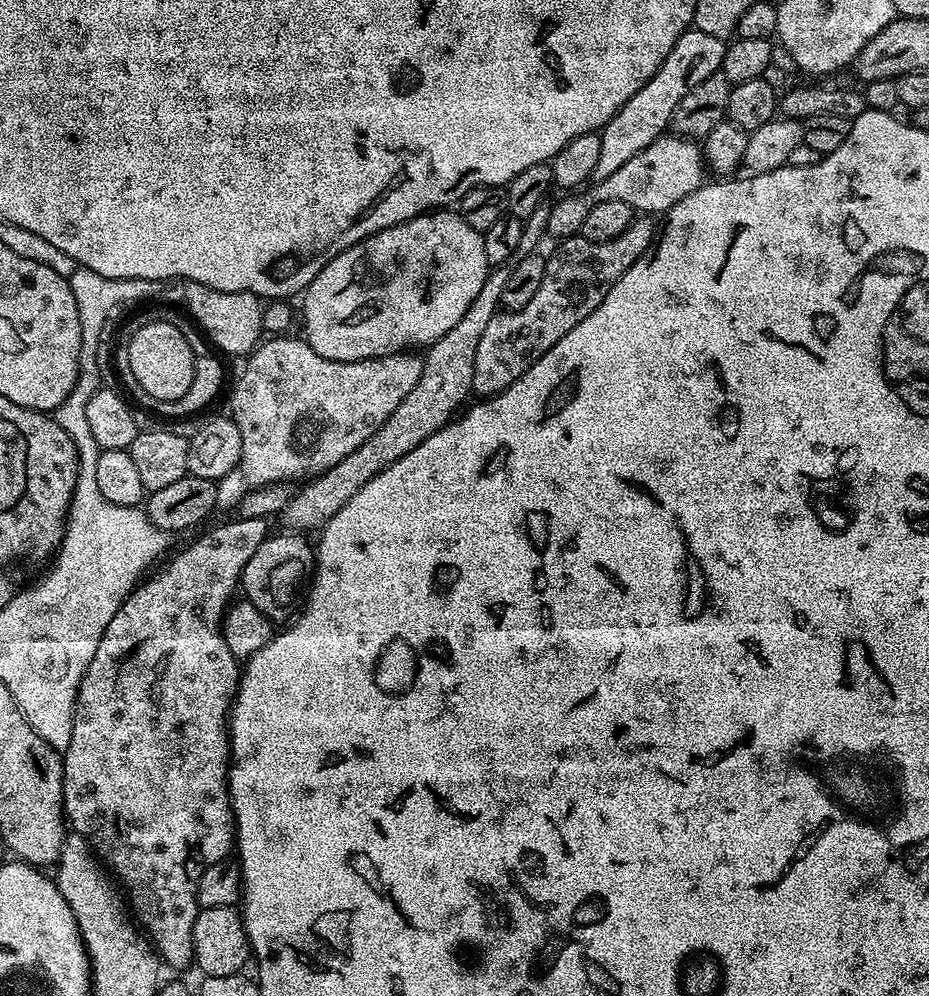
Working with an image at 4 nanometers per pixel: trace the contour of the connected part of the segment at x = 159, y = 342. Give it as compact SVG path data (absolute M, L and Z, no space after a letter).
M168 321L150 322L130 338L126 347L126 370L134 374L138 386L142 386L146 394L163 400L177 400L186 394L186 390L190 390L191 379L194 378L197 353L192 352L192 347L193 341L184 338L178 326Z

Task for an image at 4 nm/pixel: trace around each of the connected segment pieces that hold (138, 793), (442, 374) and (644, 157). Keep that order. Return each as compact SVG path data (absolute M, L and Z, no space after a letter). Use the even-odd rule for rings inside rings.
M265 518L235 519L202 533L189 548L182 549L157 576L134 588L120 603L118 614L110 618L110 626L106 626L102 634L102 642L98 642L98 650L94 650L94 662L90 662L80 683L74 710L74 730L70 730L70 746L62 752L64 810L71 831L77 832L79 836L87 836L93 853L107 865L111 875L122 885L127 903L139 927L146 933L161 961L172 968L184 968L187 964L193 963L192 935L198 911L196 902L198 878L202 878L202 874L219 860L229 859L236 839L236 818L232 814L232 799L228 793L228 765L230 763L230 713L236 699L236 689L240 686L242 668L236 656L230 654L230 646L226 646L222 621L225 612L233 603L232 595L241 587L246 562L250 562L254 550L258 550L258 546L262 546L262 542L268 539L270 529L268 529L269 521Z
M496 266L489 271L486 282L482 282L482 290L478 290L474 302L470 302L470 310L466 310L466 314L458 318L458 323L450 326L450 330L446 330L446 334L442 334L442 338L438 338L427 349L418 386L414 386L414 390L410 390L410 394L402 398L398 410L394 410L394 414L390 414L390 418L386 418L379 430L366 442L362 442L362 446L358 446L354 454L342 458L342 462L305 483L308 485L297 496L295 493L284 507L283 519L288 519L300 528L323 528L324 523L338 514L338 510L342 510L342 506L346 506L346 502L350 502L350 498L354 498L354 494L358 494L358 490L362 490L362 486L366 486L372 476L386 470L386 466L390 466L398 458L410 454L414 446L422 446L422 442L426 442L430 434L437 432L457 415L456 407L472 392L474 354L478 354L478 342L482 339L490 318L501 307L502 290L508 279L508 266Z
M675 134L659 136L654 142L650 142L650 146L646 146L646 150L634 154L630 162L625 162L615 174L610 174L610 178L597 180L584 190L589 192L561 195L564 197L550 207L547 235L575 237L582 226L582 218L586 218L586 214L590 214L590 210L598 202L626 202L626 206L630 206L636 214L668 212L678 202L682 202L686 194L694 194L694 190L705 183L704 172L706 173L704 153L695 139Z

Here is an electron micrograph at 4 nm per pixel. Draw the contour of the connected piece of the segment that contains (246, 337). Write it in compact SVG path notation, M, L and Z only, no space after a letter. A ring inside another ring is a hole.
M191 282L185 283L182 288L183 307L188 307L187 315L201 333L208 335L208 340L225 357L240 356L244 358L252 349L261 343L265 335L262 326L262 310L264 304L261 297L253 292L227 292L214 290L210 286L202 286ZM228 355L228 356L227 356Z

